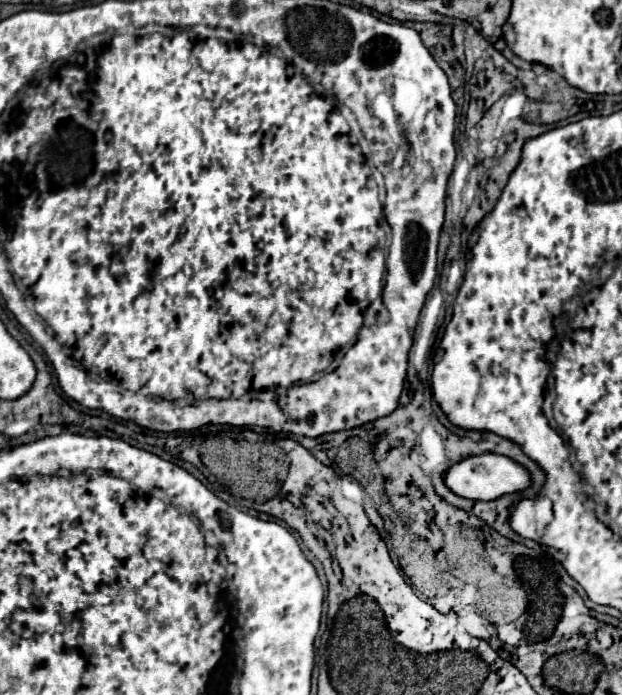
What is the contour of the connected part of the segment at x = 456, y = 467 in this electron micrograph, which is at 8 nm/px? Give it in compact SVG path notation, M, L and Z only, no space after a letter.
M482 453L482 455L472 455L466 457L458 463L454 463L446 473L444 473L444 483L446 487L466 499L480 499L480 501L490 501L490 499L498 499L506 493L514 493L514 491L522 491L530 485L530 473L518 465L516 461L498 455L498 453Z

